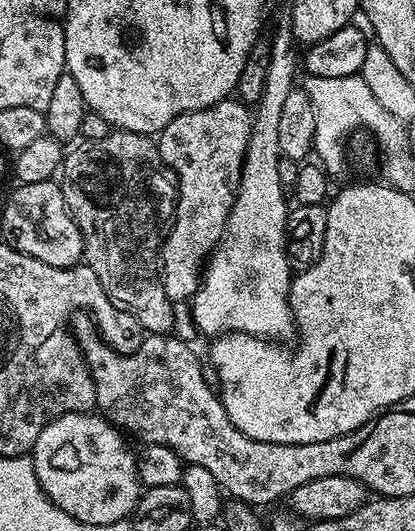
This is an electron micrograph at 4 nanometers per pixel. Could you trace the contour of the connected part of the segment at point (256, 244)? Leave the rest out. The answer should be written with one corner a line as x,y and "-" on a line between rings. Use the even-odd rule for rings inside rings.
284,25
278,28
276,32
271,32
270,38
272,48
269,55
269,69
266,70
265,89
261,93
261,99
254,105
252,132
244,154
240,191
230,209
224,236
220,238
220,243
208,256
206,266
202,271
200,288
190,300
190,306
192,306
190,319
201,336
204,334
208,335
207,337
217,337
236,332
269,341
284,341
282,339
288,339
291,335
293,338
297,334
296,321
292,318
292,306
288,300
294,267
288,258
288,246
286,245
286,221
290,210
290,199
278,177
278,163
281,158
278,145
278,121
282,117
286,97
290,97
290,93
294,90
295,83
292,82
296,79
298,59
297,56
296,59
292,56
294,40
291,26

